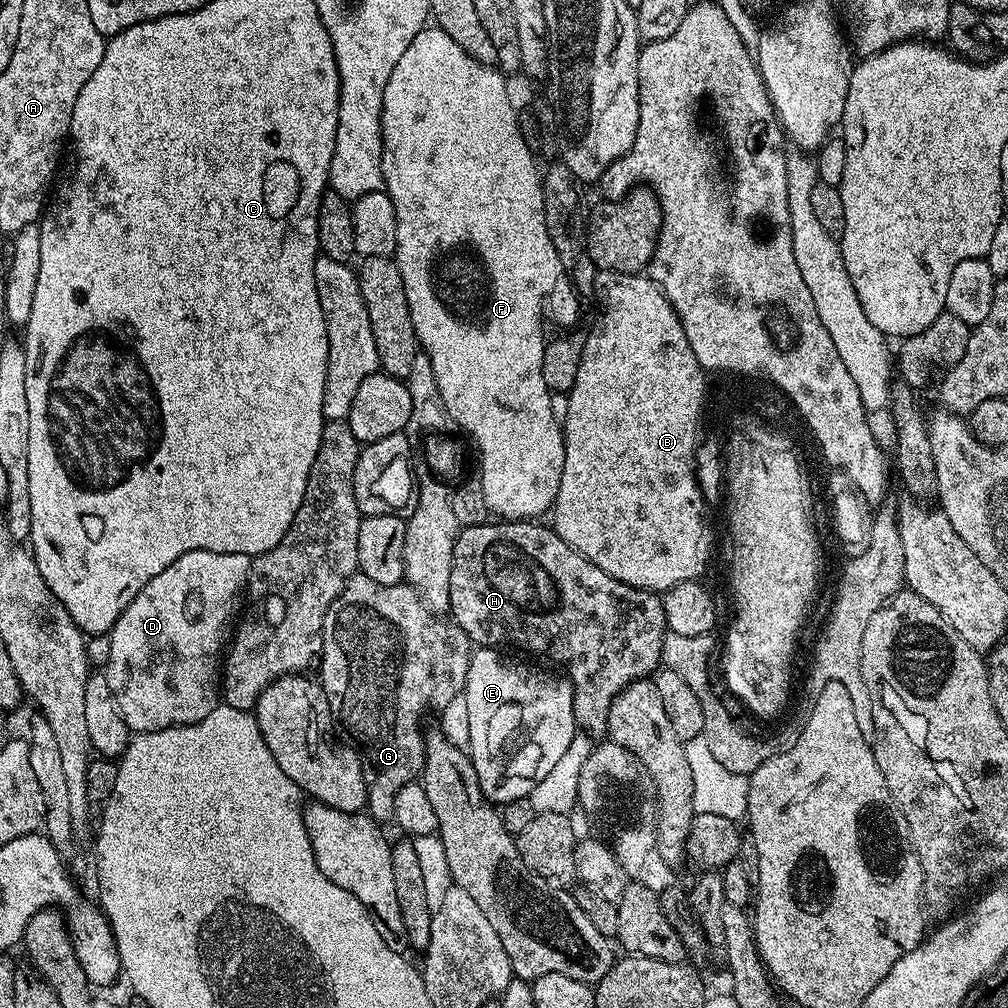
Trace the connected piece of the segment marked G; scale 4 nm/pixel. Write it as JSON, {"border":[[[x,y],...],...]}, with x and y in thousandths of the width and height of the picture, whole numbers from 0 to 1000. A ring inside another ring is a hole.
{"border":[[[359,569],[347,572],[341,584],[335,589],[333,596],[327,601],[327,605],[321,614],[321,640],[317,646],[315,656],[315,664],[317,663],[315,674],[321,683],[321,688],[325,689],[330,715],[335,719],[336,725],[347,735],[348,741],[352,742],[353,747],[357,750],[357,759],[361,765],[363,784],[365,785],[363,806],[374,815],[388,814],[392,811],[391,796],[393,795],[395,784],[399,784],[399,780],[410,777],[420,767],[422,727],[420,725],[417,726],[417,709],[420,708],[421,701],[427,700],[433,702],[433,704],[438,704],[449,695],[449,692],[459,688],[462,669],[465,667],[468,638],[464,630],[453,622],[451,618],[441,615],[439,612],[426,606],[421,596],[418,595],[417,590],[404,577],[376,579],[371,577],[371,573],[363,573]]]}

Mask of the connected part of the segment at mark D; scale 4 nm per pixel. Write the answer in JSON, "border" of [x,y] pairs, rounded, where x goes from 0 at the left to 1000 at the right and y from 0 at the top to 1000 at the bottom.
{"border":[[[192,546],[188,550],[181,550],[177,558],[165,562],[161,569],[149,573],[133,597],[125,601],[106,632],[105,670],[109,685],[113,685],[117,692],[128,727],[156,726],[162,722],[195,718],[214,702],[220,690],[220,652],[236,615],[234,606],[246,581],[249,561],[250,557],[244,550]]]}

